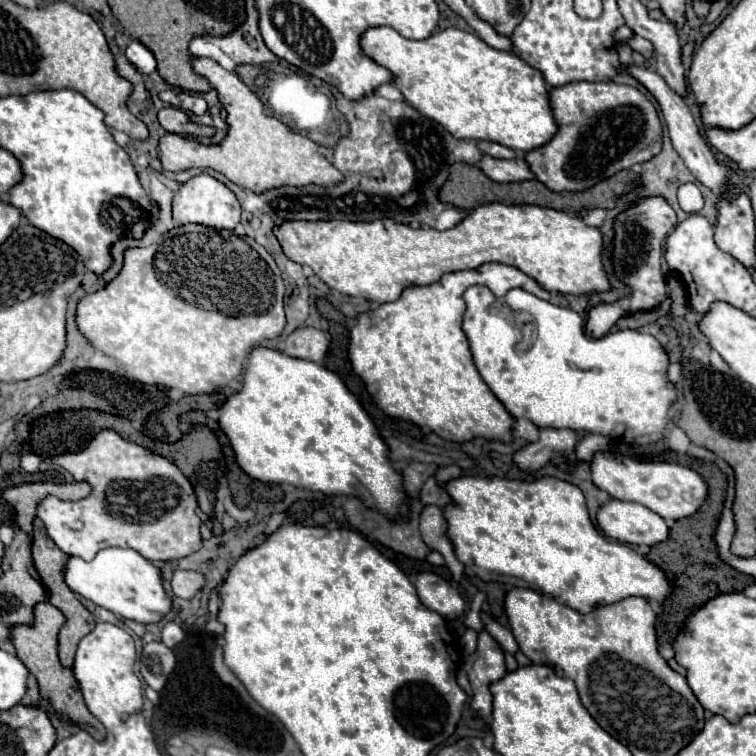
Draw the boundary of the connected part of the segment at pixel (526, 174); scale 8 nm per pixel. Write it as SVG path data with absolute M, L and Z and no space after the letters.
M612 81L566 83L550 89L550 103L558 123L556 135L546 145L510 161L482 155L478 167L484 175L500 183L534 179L536 175L552 191L584 191L622 169L650 159L662 147L658 113L646 95L634 87Z

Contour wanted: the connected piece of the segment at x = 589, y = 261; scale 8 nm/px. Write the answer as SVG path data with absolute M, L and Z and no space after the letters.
M488 203L470 211L458 225L446 231L438 229L412 229L410 225L396 223L390 217L376 221L284 221L274 229L276 239L282 245L286 257L300 265L312 267L312 271L334 291L348 297L362 297L376 303L396 301L404 287L408 285L430 285L438 281L448 271L460 269L476 269L482 263L494 261L520 269L528 277L532 277L542 289L558 291L558 293L590 293L590 291L606 291L610 289L608 279L602 269L600 249L602 249L602 233L596 227L582 223L580 217L570 217L562 211L536 207L536 205L504 205L504 203Z

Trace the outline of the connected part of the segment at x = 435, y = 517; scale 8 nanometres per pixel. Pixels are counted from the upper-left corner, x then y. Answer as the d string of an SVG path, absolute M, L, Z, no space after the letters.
M428 505L420 511L420 531L426 545L430 545L434 551L440 551L444 555L453 580L459 582L463 575L464 565L454 557L452 545L450 541L446 541L446 535L444 535L446 523L444 523L442 509L438 505Z

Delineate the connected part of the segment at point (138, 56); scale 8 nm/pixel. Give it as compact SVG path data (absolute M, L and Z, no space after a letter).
M132 41L126 49L126 57L128 61L136 67L138 73L144 73L144 75L150 75L156 71L156 59L154 55L140 43L140 41Z

